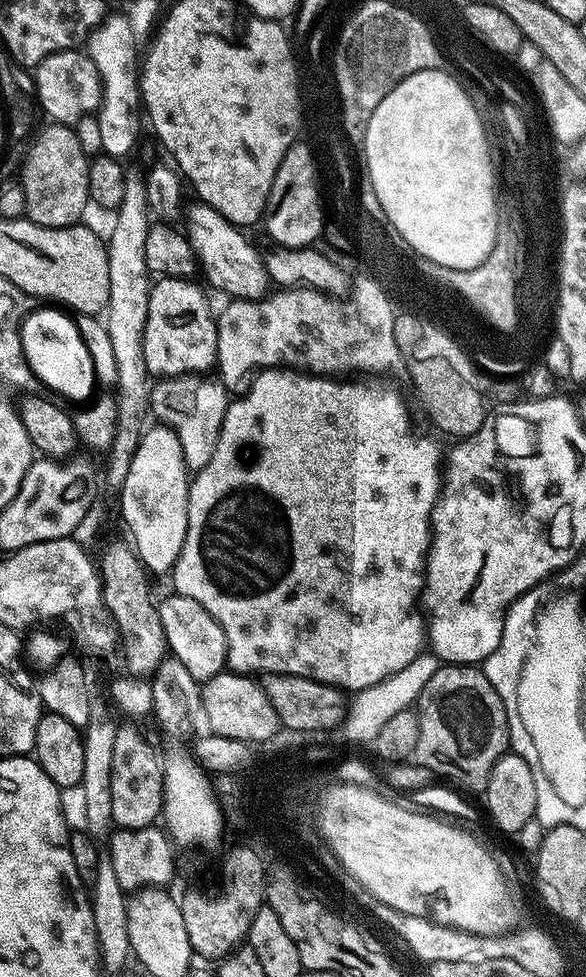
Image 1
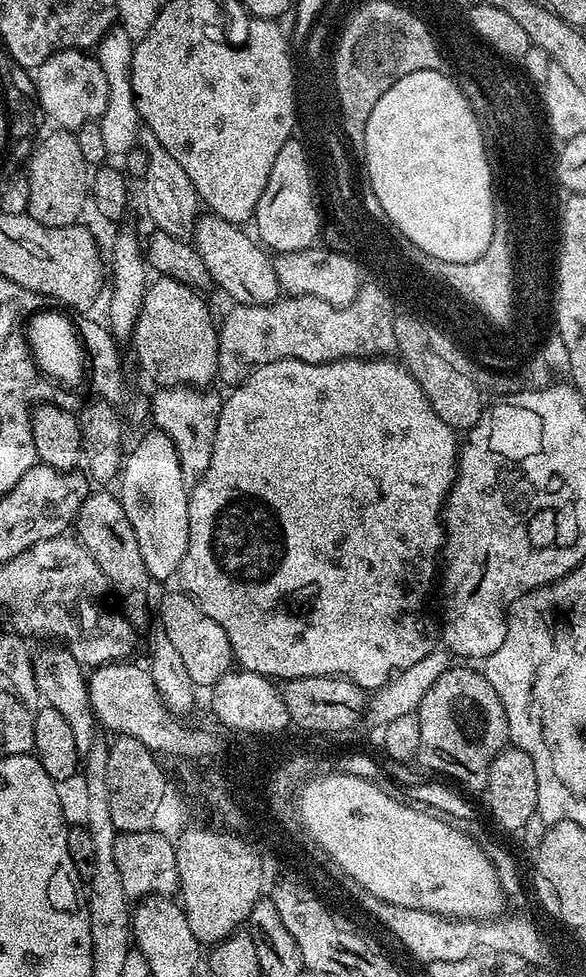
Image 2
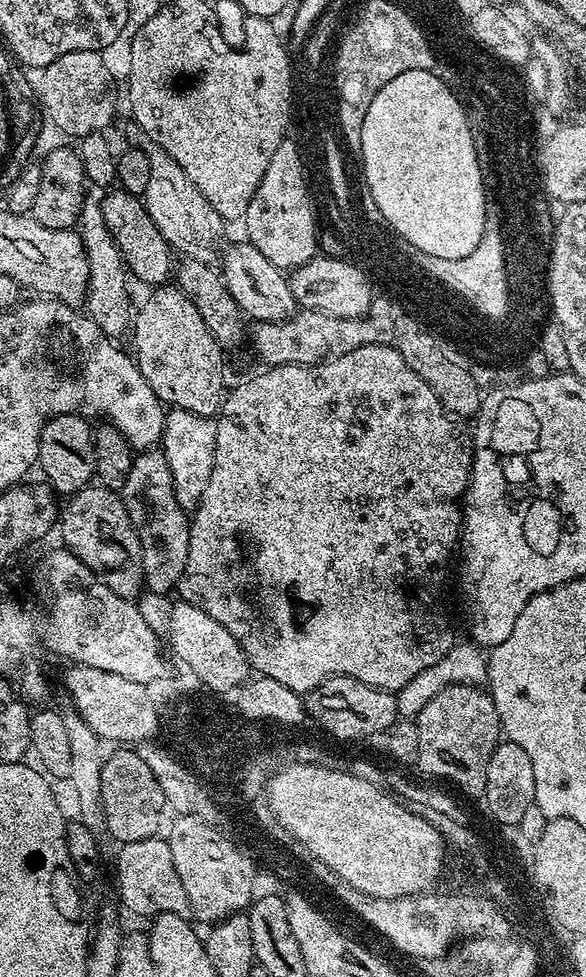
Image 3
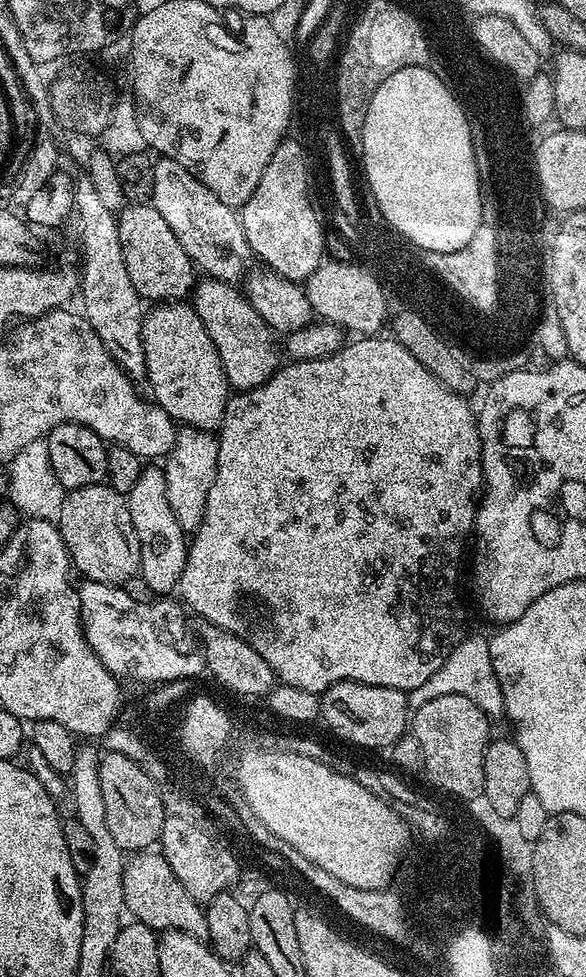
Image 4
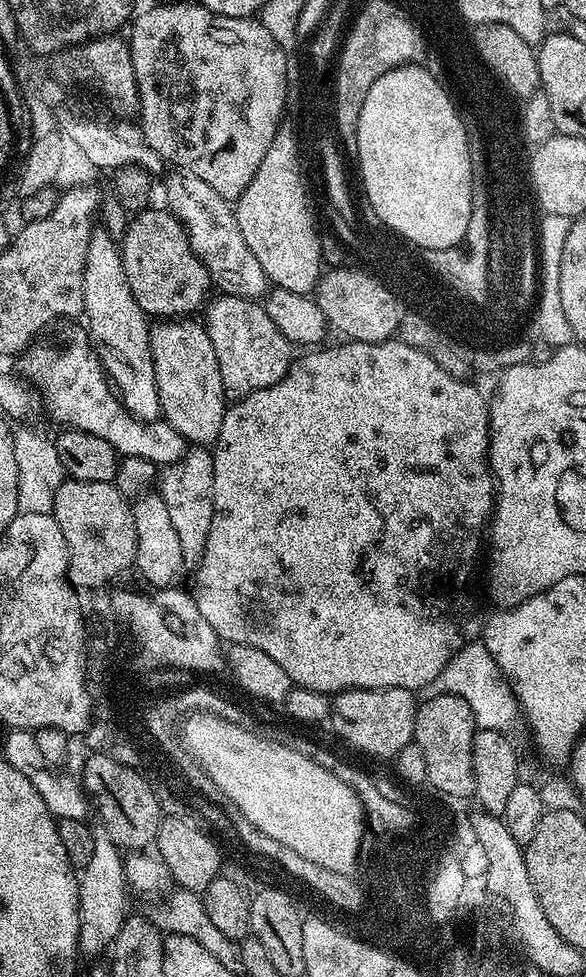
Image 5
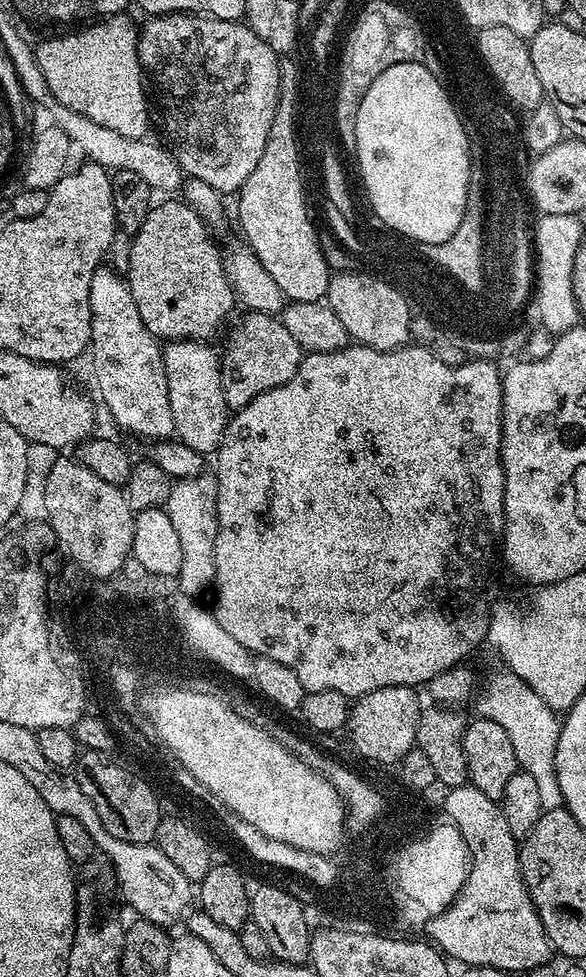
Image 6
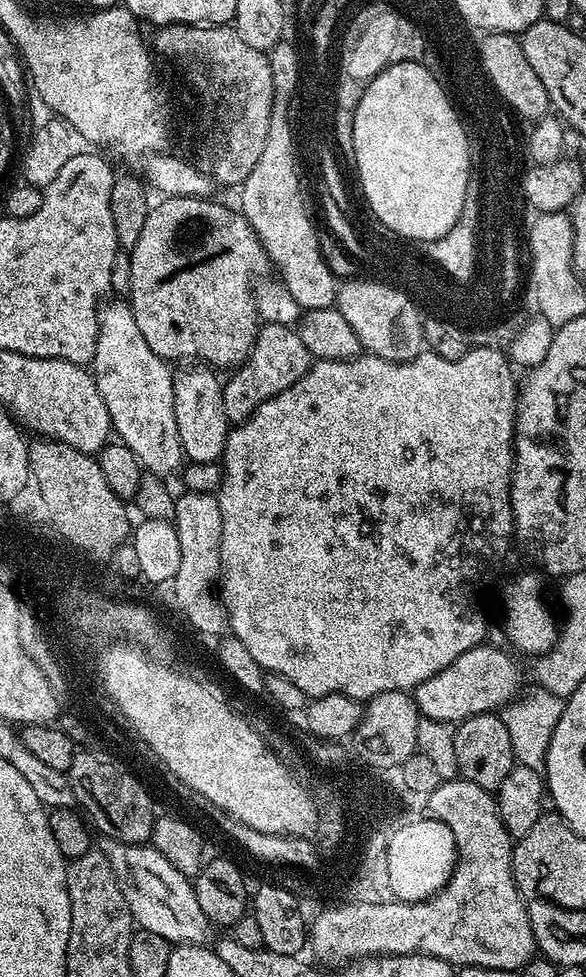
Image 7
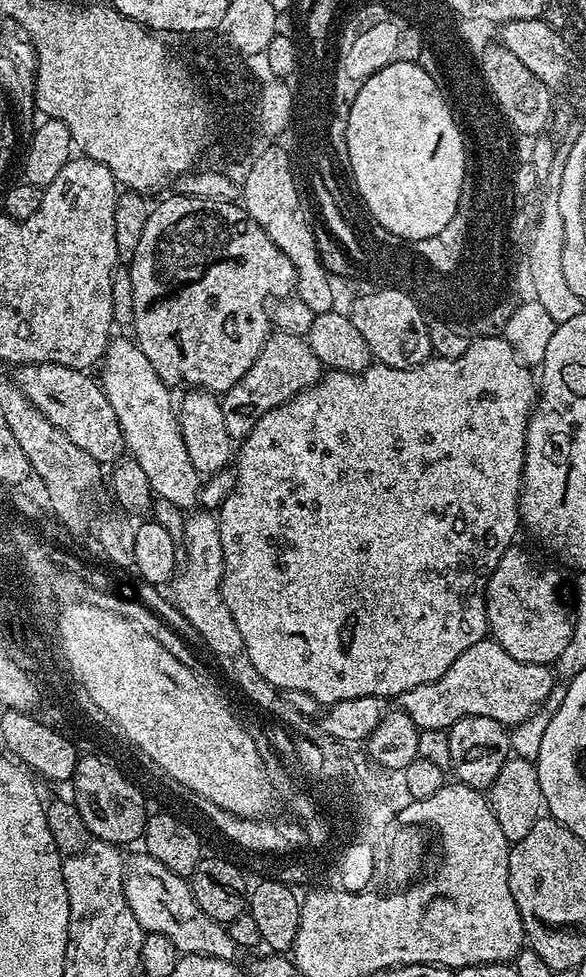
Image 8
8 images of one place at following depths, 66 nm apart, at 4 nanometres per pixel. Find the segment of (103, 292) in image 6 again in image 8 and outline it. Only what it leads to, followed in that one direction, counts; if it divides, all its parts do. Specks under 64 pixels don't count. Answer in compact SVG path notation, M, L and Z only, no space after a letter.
M119 336L108 342L98 383L104 389L110 406L114 406L114 414L118 414L118 426L124 435L127 455L142 466L157 497L183 510L195 509L202 496L202 476L194 470L190 454L186 454L180 417L174 407L173 389L158 378L154 366L150 366L150 358L142 354L135 339Z

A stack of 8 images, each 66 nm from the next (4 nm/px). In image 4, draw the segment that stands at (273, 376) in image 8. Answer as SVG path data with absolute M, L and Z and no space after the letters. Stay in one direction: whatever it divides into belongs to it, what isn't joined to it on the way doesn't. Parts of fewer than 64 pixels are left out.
M197 279L190 293L190 303L198 318L202 318L202 326L206 326L206 334L210 334L214 350L218 350L229 389L237 393L248 392L266 383L281 367L282 359L276 353L272 329L262 322L262 314L250 306L247 296L235 283Z

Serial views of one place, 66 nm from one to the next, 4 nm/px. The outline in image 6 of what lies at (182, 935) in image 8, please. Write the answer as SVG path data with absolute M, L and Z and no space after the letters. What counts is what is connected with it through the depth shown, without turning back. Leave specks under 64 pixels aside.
M96 824L96 828L92 828L89 832L90 838L94 840L97 851L103 854L110 860L114 866L116 880L120 886L120 892L127 904L136 912L141 919L156 923L158 926L165 928L172 927L171 925L180 921L188 914L194 902L194 886L193 883L182 874L182 870L174 865L166 854L161 852L160 848L155 844L134 844L123 842L121 839L116 839L102 824Z

